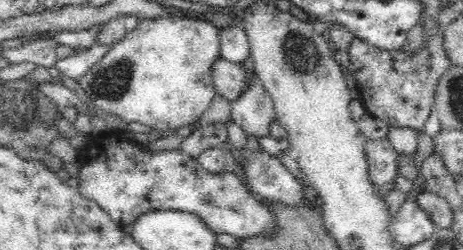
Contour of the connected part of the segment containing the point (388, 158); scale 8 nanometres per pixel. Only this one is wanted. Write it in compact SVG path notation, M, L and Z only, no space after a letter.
M387 138L367 140L366 153L369 163L369 177L378 194L385 197L391 189L395 189L397 177L397 153Z

